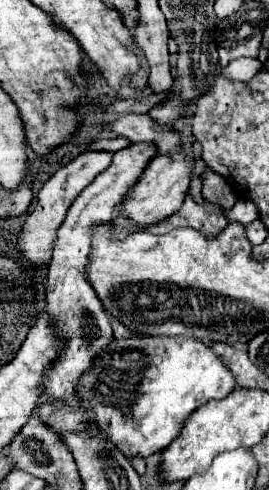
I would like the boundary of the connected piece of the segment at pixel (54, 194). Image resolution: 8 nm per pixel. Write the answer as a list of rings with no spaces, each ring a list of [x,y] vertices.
[[[89,151],[79,155],[77,159],[73,159],[69,165],[65,165],[63,169],[59,169],[39,191],[39,201],[35,211],[25,219],[23,229],[19,231],[19,253],[21,257],[29,263],[29,269],[41,269],[47,267],[51,261],[51,251],[53,251],[53,241],[57,237],[57,229],[63,223],[67,209],[71,207],[71,203],[75,201],[75,197],[101,173],[109,167],[113,153],[107,151]]]

